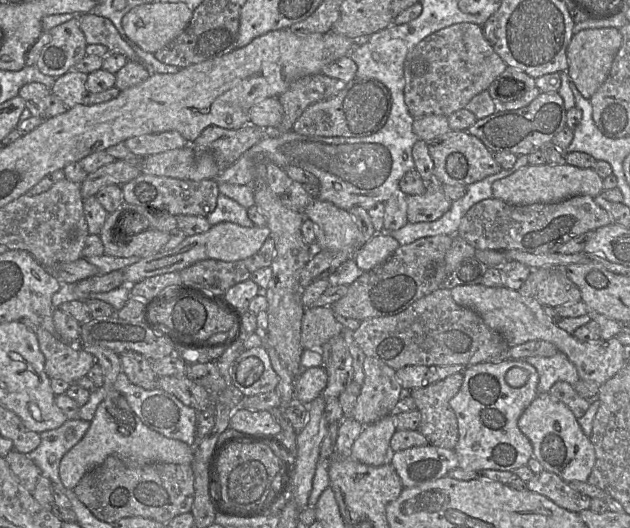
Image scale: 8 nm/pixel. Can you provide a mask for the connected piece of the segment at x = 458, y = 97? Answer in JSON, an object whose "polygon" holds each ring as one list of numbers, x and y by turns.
{"polygon":[[472,23,451,25,430,34,406,55,403,65,405,104,414,119,427,115,448,117,452,113,465,108,477,94,485,90,488,91,490,84,506,67,507,64,495,53,485,39,481,26]]}

